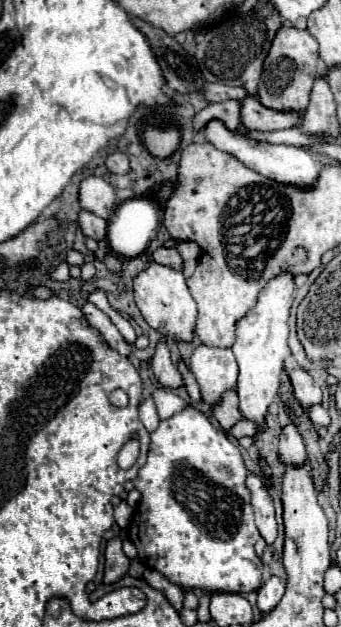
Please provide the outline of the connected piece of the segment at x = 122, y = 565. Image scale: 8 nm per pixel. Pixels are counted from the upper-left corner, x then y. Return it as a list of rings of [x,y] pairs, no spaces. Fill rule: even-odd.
[[[114,537],[106,543],[106,551],[104,551],[104,583],[110,585],[114,581],[118,581],[122,575],[126,575],[130,559],[124,555],[122,551],[122,539]]]

